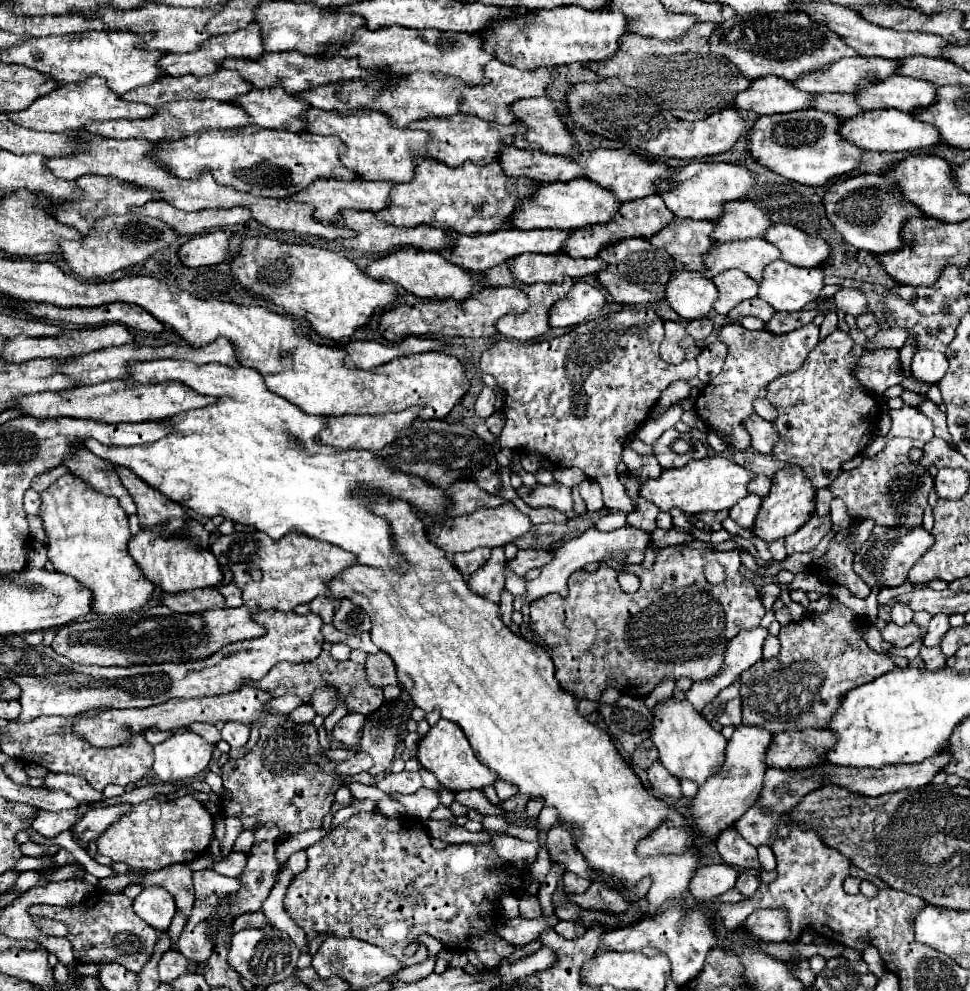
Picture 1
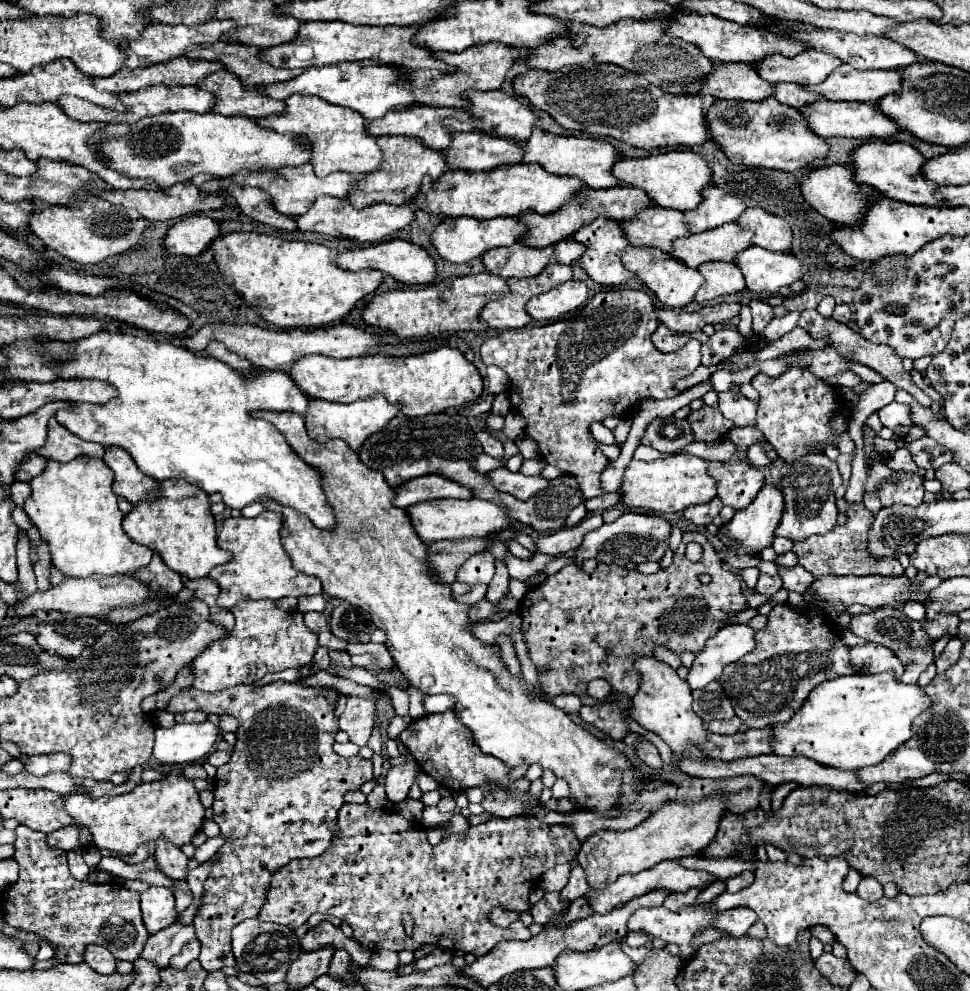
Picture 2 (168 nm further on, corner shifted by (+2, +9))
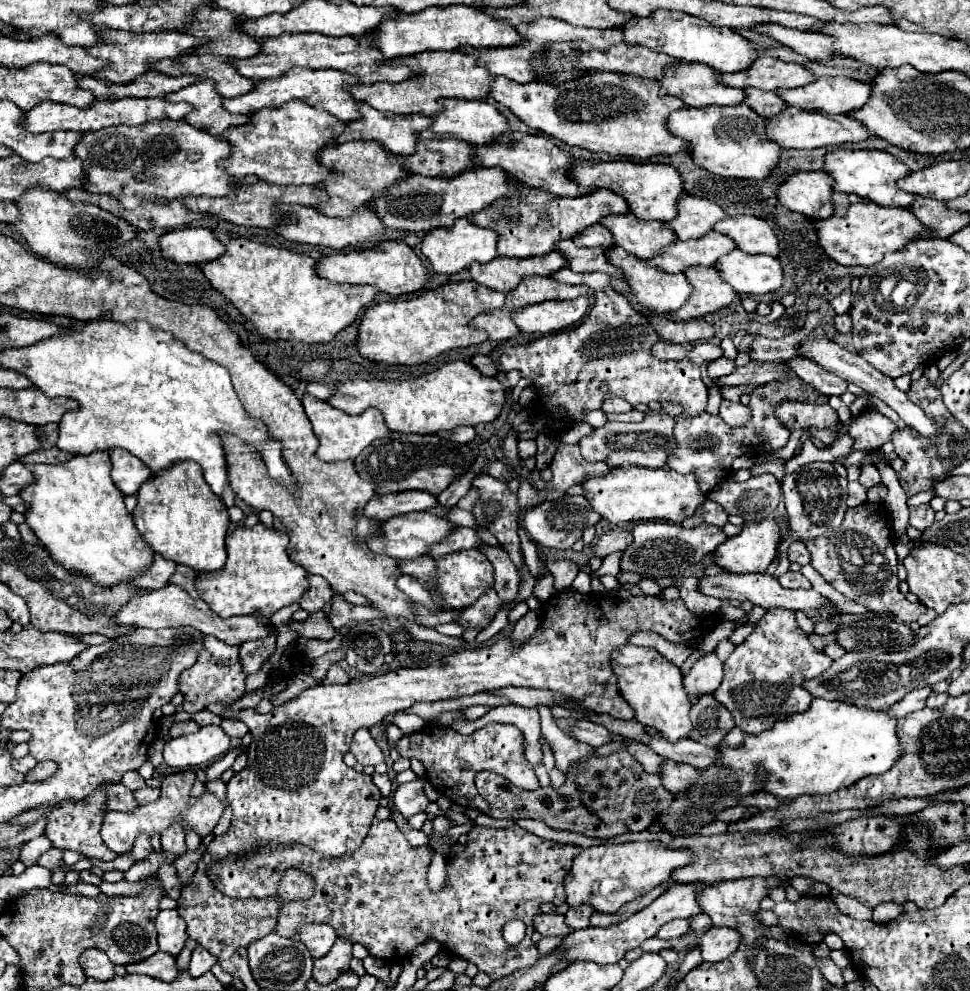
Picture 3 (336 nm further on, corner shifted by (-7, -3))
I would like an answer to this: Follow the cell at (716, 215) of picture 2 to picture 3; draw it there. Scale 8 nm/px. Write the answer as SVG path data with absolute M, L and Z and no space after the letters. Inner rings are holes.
M681 196L677 206L679 214L665 226L669 226L683 242L707 236L719 220L729 216L721 206L697 196Z

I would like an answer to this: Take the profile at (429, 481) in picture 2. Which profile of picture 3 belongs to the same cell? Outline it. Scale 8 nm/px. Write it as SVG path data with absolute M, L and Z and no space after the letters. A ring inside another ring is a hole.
M407 490L397 494L373 496L365 506L365 516L371 516L377 520L389 520L391 516L401 516L417 510L431 510L435 506L439 506L437 496L421 490Z

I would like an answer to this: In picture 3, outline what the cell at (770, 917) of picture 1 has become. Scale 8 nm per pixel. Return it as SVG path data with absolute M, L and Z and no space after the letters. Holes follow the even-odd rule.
M711 926L699 940L703 960L705 962L725 960L725 956L731 956L739 948L739 940L741 940L739 930L727 926Z

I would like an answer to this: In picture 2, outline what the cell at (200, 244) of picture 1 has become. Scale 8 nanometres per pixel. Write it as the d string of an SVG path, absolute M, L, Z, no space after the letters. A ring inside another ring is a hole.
M188 216L176 222L164 238L166 250L170 254L196 256L204 252L212 240L220 236L218 224L206 216Z

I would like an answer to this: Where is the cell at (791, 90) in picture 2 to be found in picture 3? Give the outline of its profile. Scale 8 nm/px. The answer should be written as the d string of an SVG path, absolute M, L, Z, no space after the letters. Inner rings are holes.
M749 88L745 90L747 92L747 100L745 104L749 108L753 108L755 112L759 112L761 116L765 118L771 118L771 116L777 116L781 114L783 110L787 110L789 106L781 100L781 96L777 92L765 92L765 90L757 90L757 88Z

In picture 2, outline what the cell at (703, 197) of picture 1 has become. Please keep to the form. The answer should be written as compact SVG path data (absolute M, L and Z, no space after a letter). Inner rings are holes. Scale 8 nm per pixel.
M666 152L646 158L624 158L612 166L612 174L628 186L642 188L650 196L652 204L680 212L696 208L702 200L702 188L710 184L708 164L704 164L704 158L694 152Z

